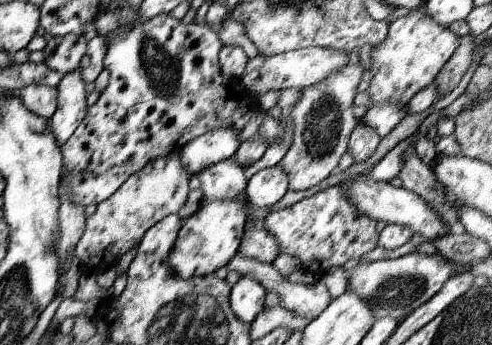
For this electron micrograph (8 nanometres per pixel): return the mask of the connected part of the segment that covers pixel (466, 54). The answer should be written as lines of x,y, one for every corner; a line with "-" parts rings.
469,33
467,36
460,38
457,50
453,52
453,56
441,68
441,72
433,82
433,86
437,88
437,97
444,98
450,94
461,82
461,78
465,76
467,68
469,68
473,54
473,40
475,37

